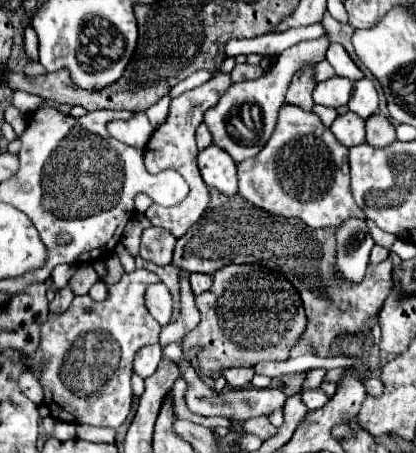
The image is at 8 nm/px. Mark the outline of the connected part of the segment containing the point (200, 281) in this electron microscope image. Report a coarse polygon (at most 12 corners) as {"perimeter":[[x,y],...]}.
{"perimeter":[[191,273],[193,293],[209,291],[213,281],[207,273]]}

